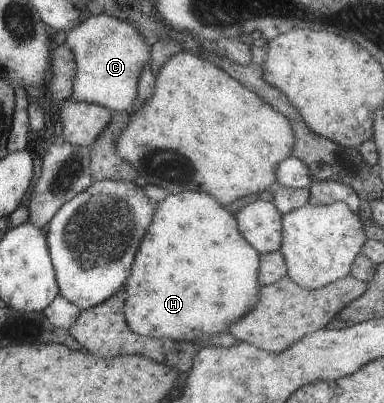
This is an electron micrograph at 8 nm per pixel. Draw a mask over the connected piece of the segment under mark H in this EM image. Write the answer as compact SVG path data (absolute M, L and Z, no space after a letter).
M193 190L169 194L155 204L153 218L145 228L131 276L125 278L123 316L131 332L140 336L171 338L191 342L221 334L225 328L249 312L259 294L257 284L258 253L237 230L233 215L211 196Z

